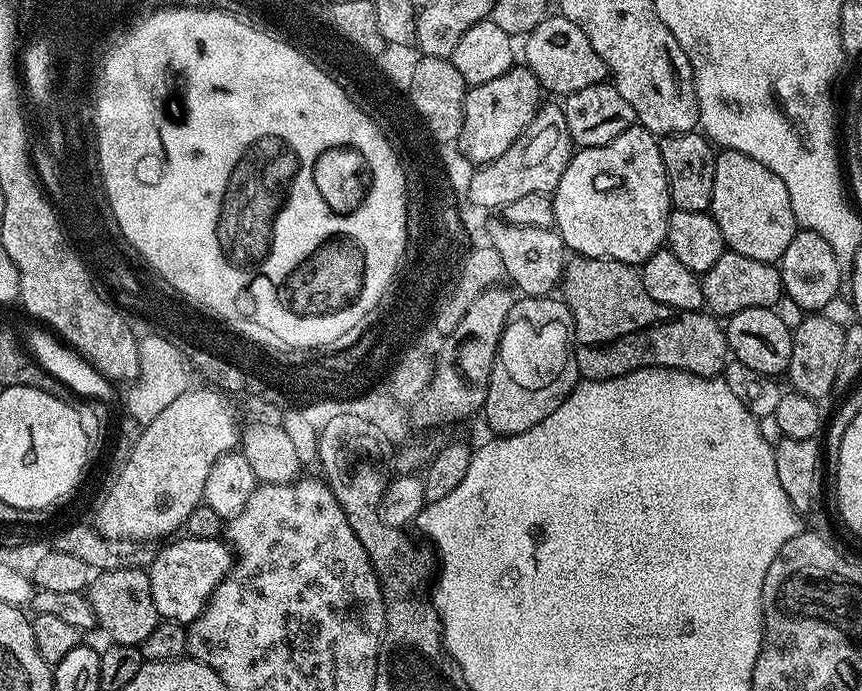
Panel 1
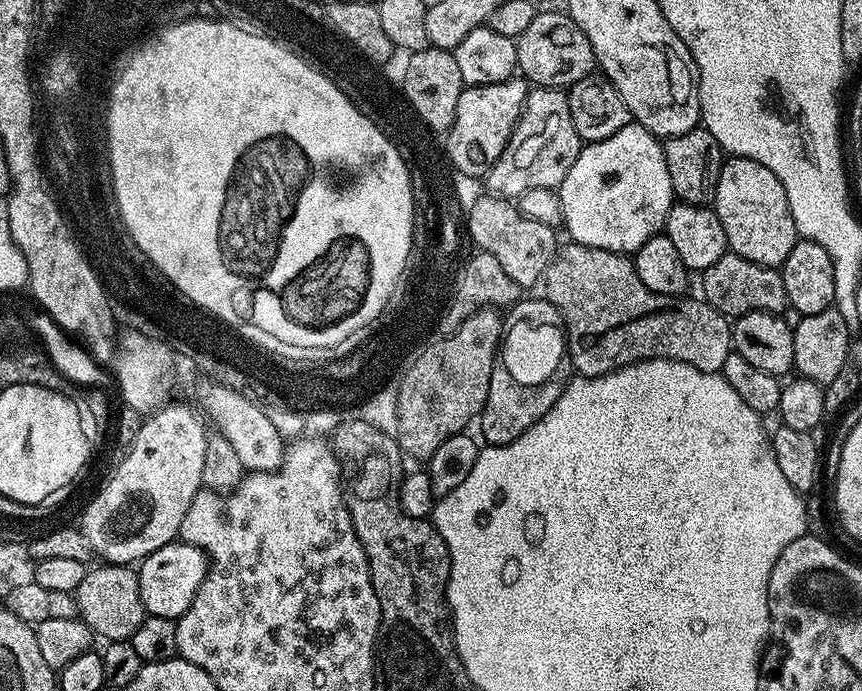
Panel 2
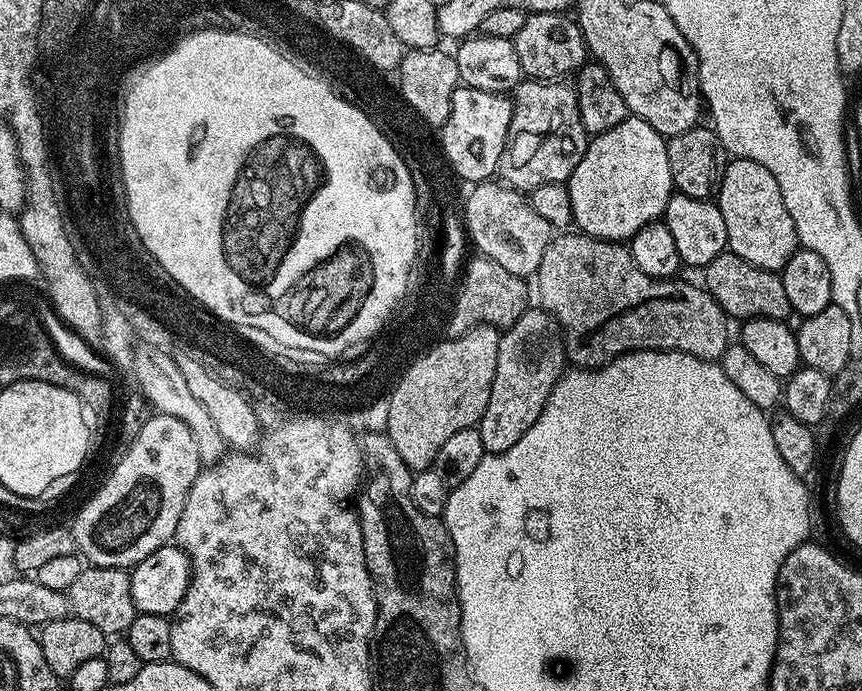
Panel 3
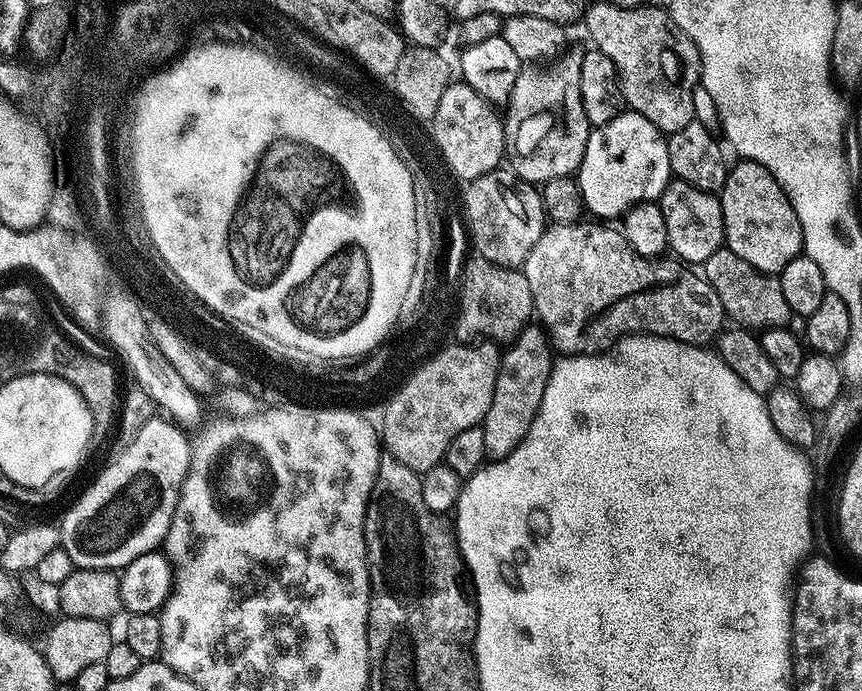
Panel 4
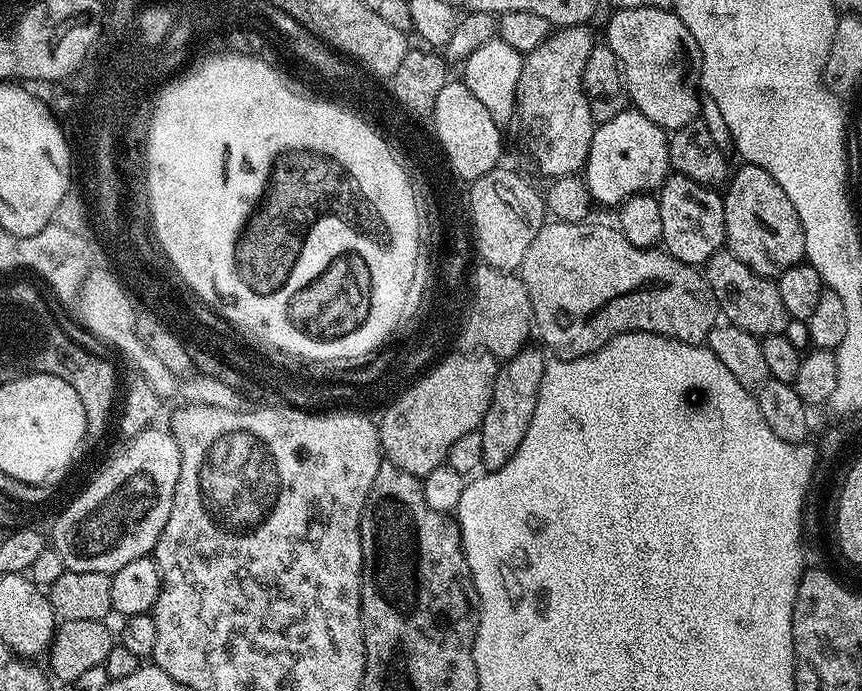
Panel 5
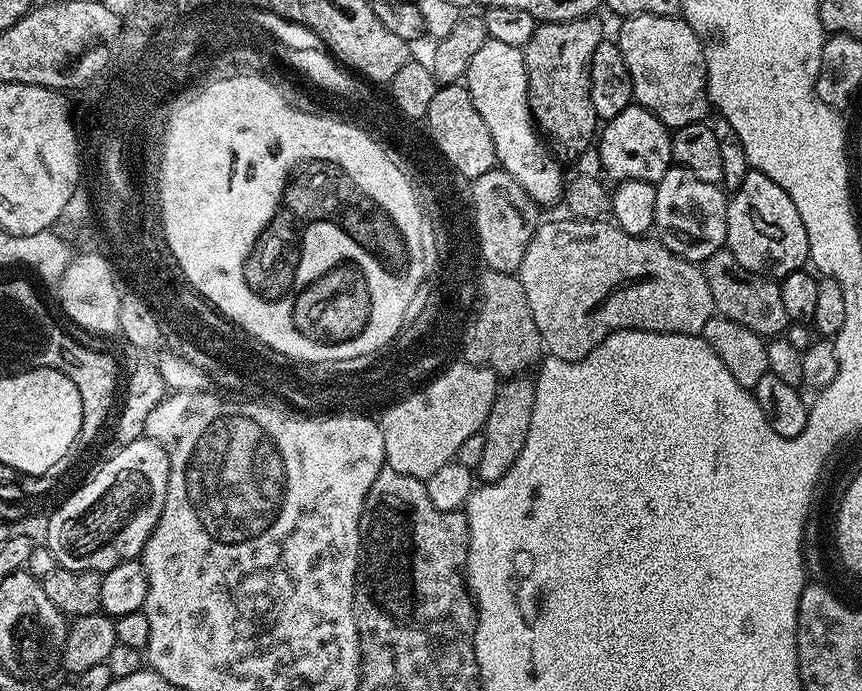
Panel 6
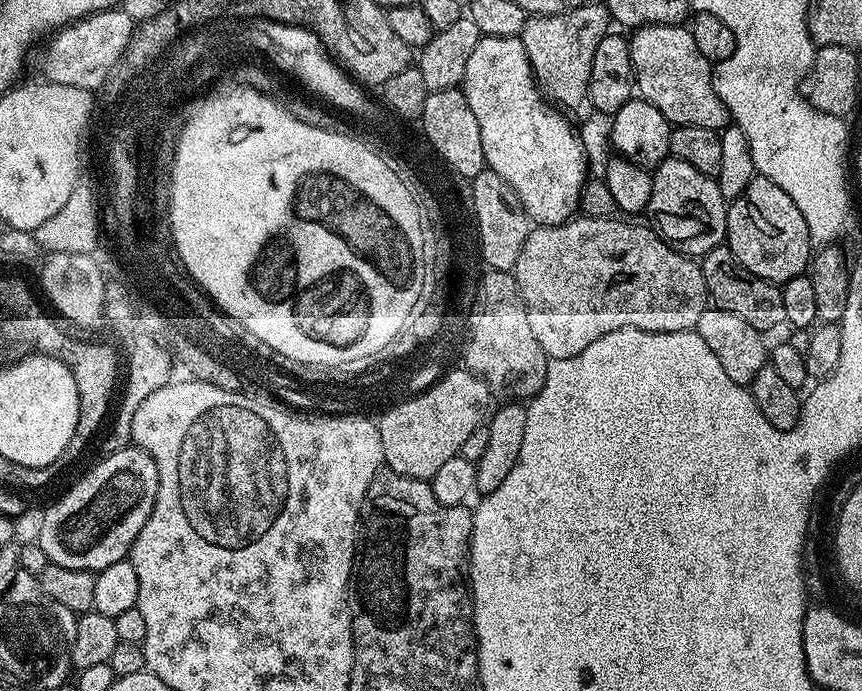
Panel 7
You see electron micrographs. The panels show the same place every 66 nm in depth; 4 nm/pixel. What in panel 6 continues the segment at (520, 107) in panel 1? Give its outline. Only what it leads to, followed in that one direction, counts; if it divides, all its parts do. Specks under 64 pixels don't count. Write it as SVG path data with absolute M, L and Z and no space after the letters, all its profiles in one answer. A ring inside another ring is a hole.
M463 83L445 84L437 87L434 98L430 98L430 110L426 129L433 136L433 141L440 143L456 167L467 173L467 178L474 181L491 168L497 167L496 155L492 149L492 139L482 122L482 114L474 110L467 87Z

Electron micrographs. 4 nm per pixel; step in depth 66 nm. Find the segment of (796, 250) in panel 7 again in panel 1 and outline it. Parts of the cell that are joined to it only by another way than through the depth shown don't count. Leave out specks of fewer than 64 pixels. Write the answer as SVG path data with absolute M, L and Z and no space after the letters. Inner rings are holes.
M729 148L716 152L710 214L718 222L718 230L722 230L724 243L731 251L767 264L780 261L798 231L790 194L786 194L782 178L762 166L762 162L754 162L754 158Z

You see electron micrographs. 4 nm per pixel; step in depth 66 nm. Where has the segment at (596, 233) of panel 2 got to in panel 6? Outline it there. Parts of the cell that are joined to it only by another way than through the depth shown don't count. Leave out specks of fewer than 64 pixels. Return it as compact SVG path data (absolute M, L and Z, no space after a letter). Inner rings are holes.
M629 106L622 110L622 114L603 125L598 144L599 140L600 168L612 182L641 180L655 184L668 168L673 167L672 132L653 112L645 108Z

